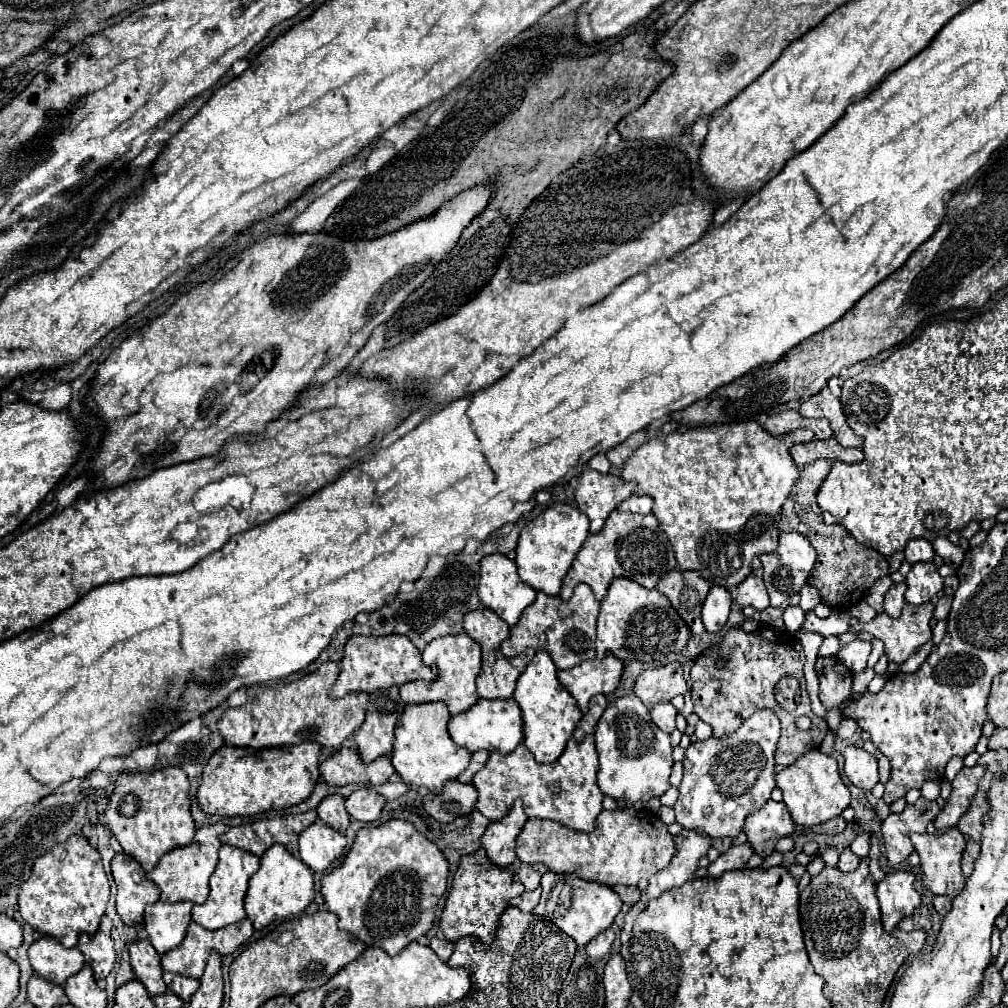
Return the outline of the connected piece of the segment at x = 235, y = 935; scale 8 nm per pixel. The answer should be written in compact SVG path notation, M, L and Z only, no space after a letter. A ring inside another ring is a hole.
M243 919L239 923L233 923L225 929L217 929L217 931L209 931L197 923L191 923L187 927L187 935L183 939L183 943L179 943L179 947L167 951L163 955L163 969L165 971L173 971L173 973L181 973L181 975L187 975L187 977L195 977L199 979L205 971L205 965L207 965L207 957L211 951L219 951L221 955L231 955L233 951L237 951L241 945L245 945L253 935L253 923L251 919Z

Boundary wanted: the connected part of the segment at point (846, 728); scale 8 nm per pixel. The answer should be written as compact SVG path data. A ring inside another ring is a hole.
M843 717L843 721L841 721L841 725L835 729L835 731L831 731L835 737L841 737L841 739L849 739L849 737L853 737L855 733L857 733L857 729L859 729L859 725L853 721L853 719L849 719L849 717Z

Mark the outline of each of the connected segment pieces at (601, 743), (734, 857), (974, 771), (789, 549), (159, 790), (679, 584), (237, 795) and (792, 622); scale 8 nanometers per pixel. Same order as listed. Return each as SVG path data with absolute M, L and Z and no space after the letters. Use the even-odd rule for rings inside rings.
M631 693L619 697L617 701L611 701L595 727L595 747L599 755L597 777L603 795L609 795L613 799L625 799L627 803L661 797L671 787L669 775L673 767L673 749L667 753L661 743L669 743L669 735L651 721L649 709L641 703L637 695Z
M737 845L737 847L731 847L729 851L721 853L709 867L707 867L707 877L721 877L725 871L731 871L731 869L743 869L747 859L753 855L751 847L745 845Z
M975 765L975 767L963 767L957 777L953 779L953 789L951 789L951 795L949 799L945 801L945 807L943 811L937 815L935 819L935 829L939 831L945 831L949 827L955 827L959 817L967 811L967 807L971 805L971 799L973 795L977 793L977 785L981 781L985 773L985 767L983 765Z
M781 533L779 535L779 547L773 553L765 553L761 555L761 567L763 567L763 581L771 599L773 607L779 607L781 603L789 601L793 595L797 595L801 591L801 587L807 583L809 571L813 569L817 559L815 549L811 547L811 541L801 535L801 533Z
M165 767L151 773L121 773L105 809L105 827L127 855L139 861L145 871L151 871L165 853L191 843L195 821L189 805L189 779L179 767Z
M673 569L663 579L659 579L657 589L665 595L671 607L679 613L679 617L687 623L691 635L705 633L701 623L701 605L711 589L709 581L705 581L697 571L679 571Z
M299 743L291 747L271 747L271 749L247 749L247 747L219 747L207 765L203 767L203 779L197 789L197 801L199 807L209 815L221 815L221 817L249 817L271 809L287 809L291 805L297 805L305 801L319 779L319 743Z
M799 605L787 607L785 613L783 613L783 621L785 621L785 629L787 629L789 633L795 633L795 631L799 631L799 627L801 627L803 621L805 621L805 611L803 611Z

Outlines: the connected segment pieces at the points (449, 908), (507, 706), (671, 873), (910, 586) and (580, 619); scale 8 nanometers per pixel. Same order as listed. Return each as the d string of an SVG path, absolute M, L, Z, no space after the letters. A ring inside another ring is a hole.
M483 849L471 855L463 855L463 859L459 861L459 869L453 877L453 885L451 885L445 909L439 919L439 929L443 937L455 943L461 937L475 935L487 945L493 943L501 913L509 907L509 901L521 895L523 891L525 891L523 883L513 881L513 871L491 863Z
M479 699L467 711L451 717L449 735L457 745L467 747L469 751L479 751L479 749L487 749L487 751L497 749L497 751L503 751L503 753L513 751L523 739L521 709L519 709L515 699L503 699L503 701L499 701L499 699L497 701ZM483 745L491 745L491 747L483 747Z
M681 831L675 837L675 855L671 859L671 865L659 873L655 873L649 879L649 885L643 893L643 897L649 901L653 897L659 897L663 891L669 891L673 887L681 887L687 881L695 879L697 861L707 855L711 847L711 837L703 835L701 831Z
M915 563L905 577L907 591L905 601L921 605L931 601L943 589L943 577L939 575L935 563Z
M577 585L573 597L563 601L559 597L549 597L537 593L537 599L521 613L519 623L511 629L509 639L503 641L501 651L505 657L515 657L527 647L543 649L551 655L557 669L571 669L583 661L595 657L595 623L599 613L599 601L587 585Z

